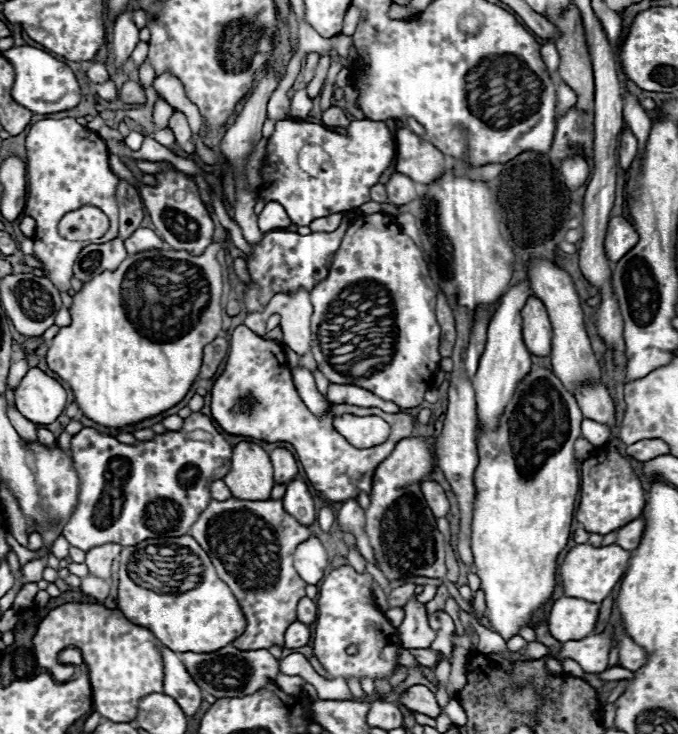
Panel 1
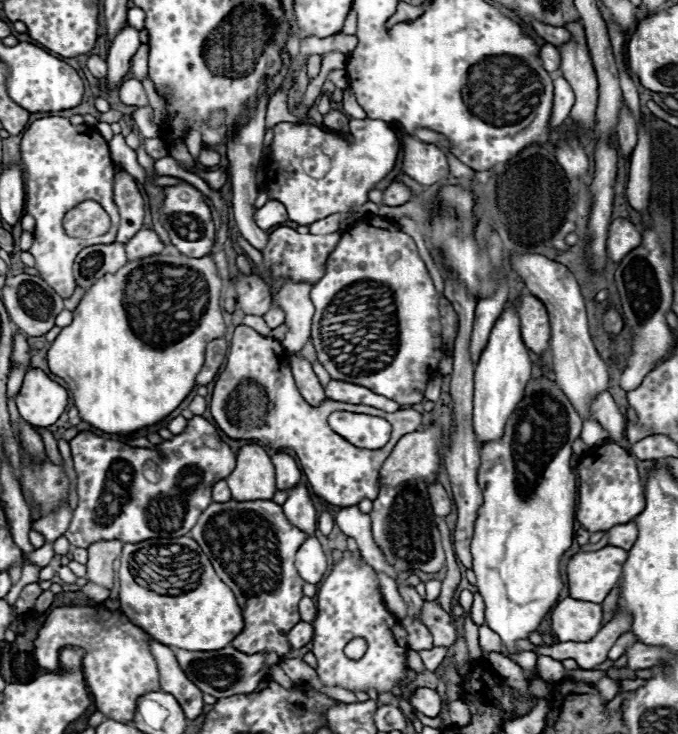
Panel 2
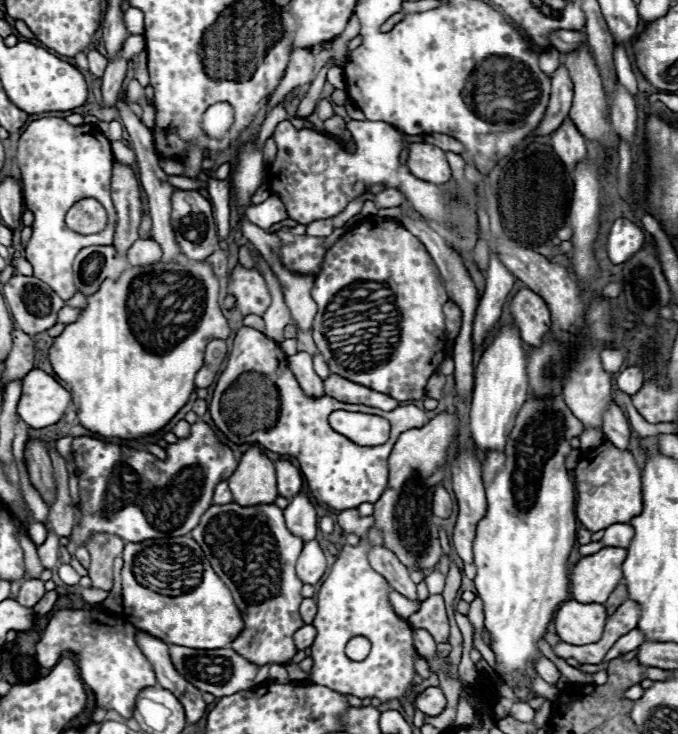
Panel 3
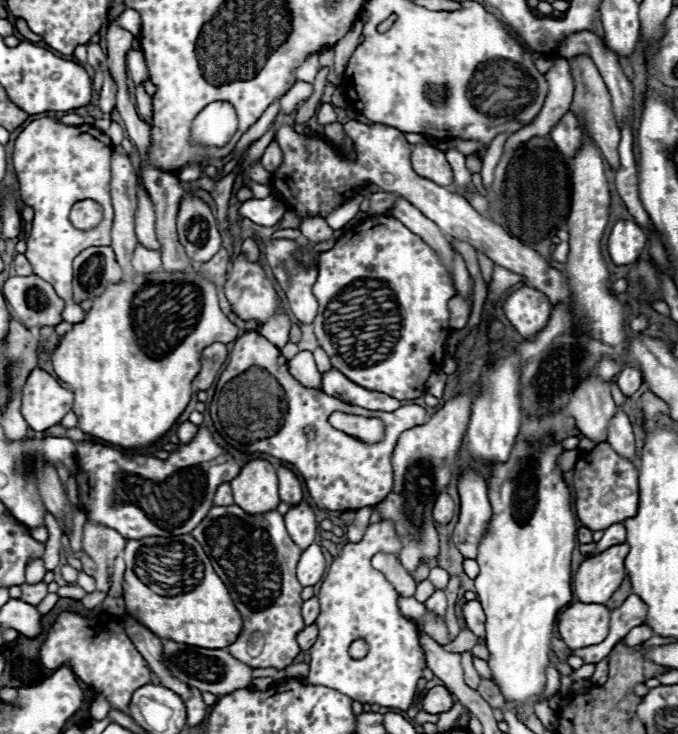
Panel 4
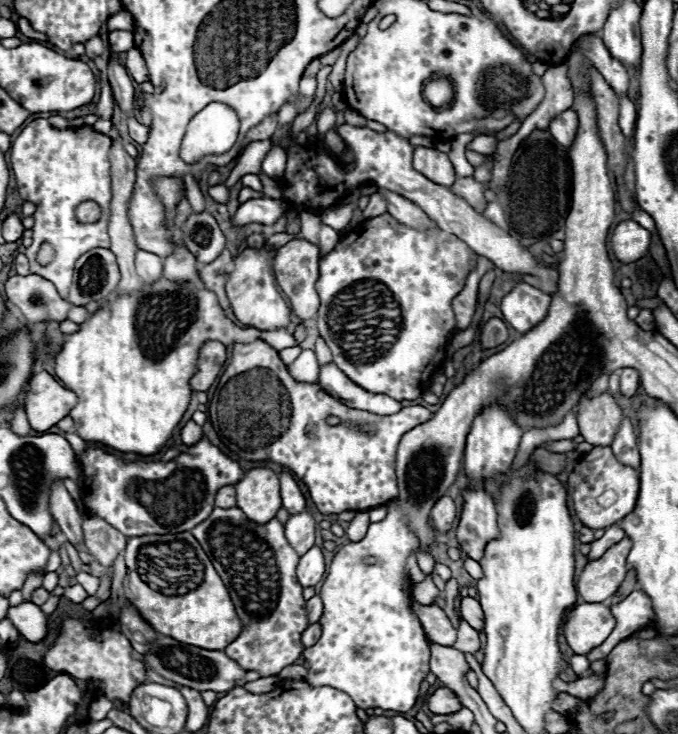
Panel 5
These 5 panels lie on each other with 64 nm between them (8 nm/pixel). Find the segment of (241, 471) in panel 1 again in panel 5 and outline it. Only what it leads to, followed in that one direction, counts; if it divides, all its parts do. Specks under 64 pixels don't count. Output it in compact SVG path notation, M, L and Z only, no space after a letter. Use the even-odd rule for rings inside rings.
M254 468L234 486L238 508L248 520L268 524L282 508L278 474L270 468Z

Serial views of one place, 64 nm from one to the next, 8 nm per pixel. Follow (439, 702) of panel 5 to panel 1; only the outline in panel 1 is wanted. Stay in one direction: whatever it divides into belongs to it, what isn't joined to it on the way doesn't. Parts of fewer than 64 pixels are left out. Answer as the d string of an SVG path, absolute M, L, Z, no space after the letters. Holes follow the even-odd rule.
M412 686L408 688L402 696L400 696L400 704L408 706L410 710L414 712L420 712L420 714L426 714L430 718L436 718L440 714L440 706L436 702L436 696L434 692L430 692L426 686Z

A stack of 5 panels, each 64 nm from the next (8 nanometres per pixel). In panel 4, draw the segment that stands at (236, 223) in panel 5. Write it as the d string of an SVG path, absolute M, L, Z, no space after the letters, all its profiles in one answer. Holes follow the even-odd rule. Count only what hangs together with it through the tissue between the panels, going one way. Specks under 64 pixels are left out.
M268 196L262 200L246 200L240 206L240 216L252 220L258 226L274 226L276 222L282 220L286 212L286 204L278 196Z

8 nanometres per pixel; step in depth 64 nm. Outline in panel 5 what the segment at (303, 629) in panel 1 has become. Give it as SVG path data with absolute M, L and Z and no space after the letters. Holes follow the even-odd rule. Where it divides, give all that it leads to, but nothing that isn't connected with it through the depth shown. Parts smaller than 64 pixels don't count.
M316 622L316 624L310 624L304 632L302 632L302 644L308 648L308 646L312 646L312 644L316 644L316 640L322 636L322 628L320 628L320 624Z

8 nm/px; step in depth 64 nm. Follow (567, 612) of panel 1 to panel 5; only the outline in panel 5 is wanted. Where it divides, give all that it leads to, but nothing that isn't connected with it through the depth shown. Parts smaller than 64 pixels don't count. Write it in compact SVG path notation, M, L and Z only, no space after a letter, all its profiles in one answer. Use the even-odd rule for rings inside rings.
M582 602L566 616L564 636L576 654L588 654L612 634L616 626L610 608L600 602Z

